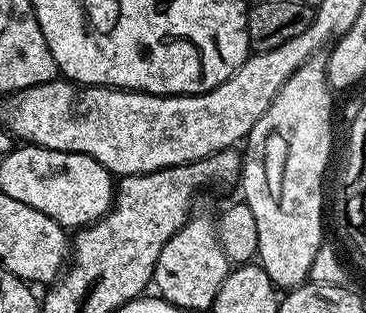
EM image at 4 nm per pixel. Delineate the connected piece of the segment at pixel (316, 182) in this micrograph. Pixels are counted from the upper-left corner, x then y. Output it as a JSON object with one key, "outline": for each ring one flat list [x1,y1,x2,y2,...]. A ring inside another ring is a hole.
{"outline":[[317,53,298,68,282,85,278,97,258,117,258,125,250,129,242,147,242,166,238,184,244,190,242,202,254,213,258,229,257,256,266,269,270,281,277,288,299,287,309,278,315,254,318,253,324,237,324,174,328,171,328,158,332,155,332,95,328,85,328,61]]}

